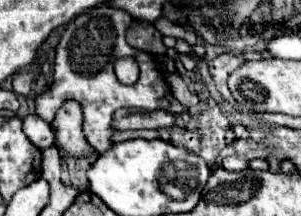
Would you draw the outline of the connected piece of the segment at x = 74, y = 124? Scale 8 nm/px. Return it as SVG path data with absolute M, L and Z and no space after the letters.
M66 102L54 122L52 122L52 130L56 132L54 136L54 146L66 154L70 154L72 158L80 160L80 158L96 158L98 152L94 148L88 146L88 140L82 132L82 106L78 102Z

